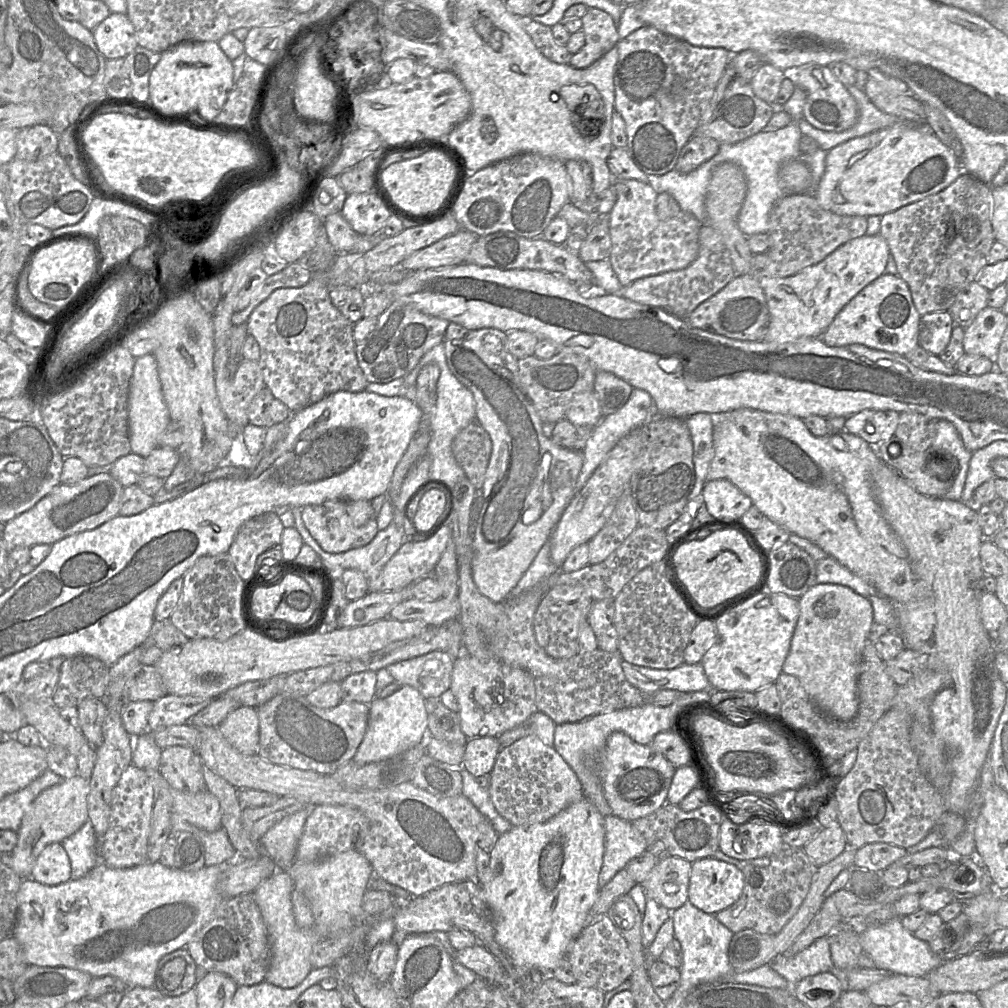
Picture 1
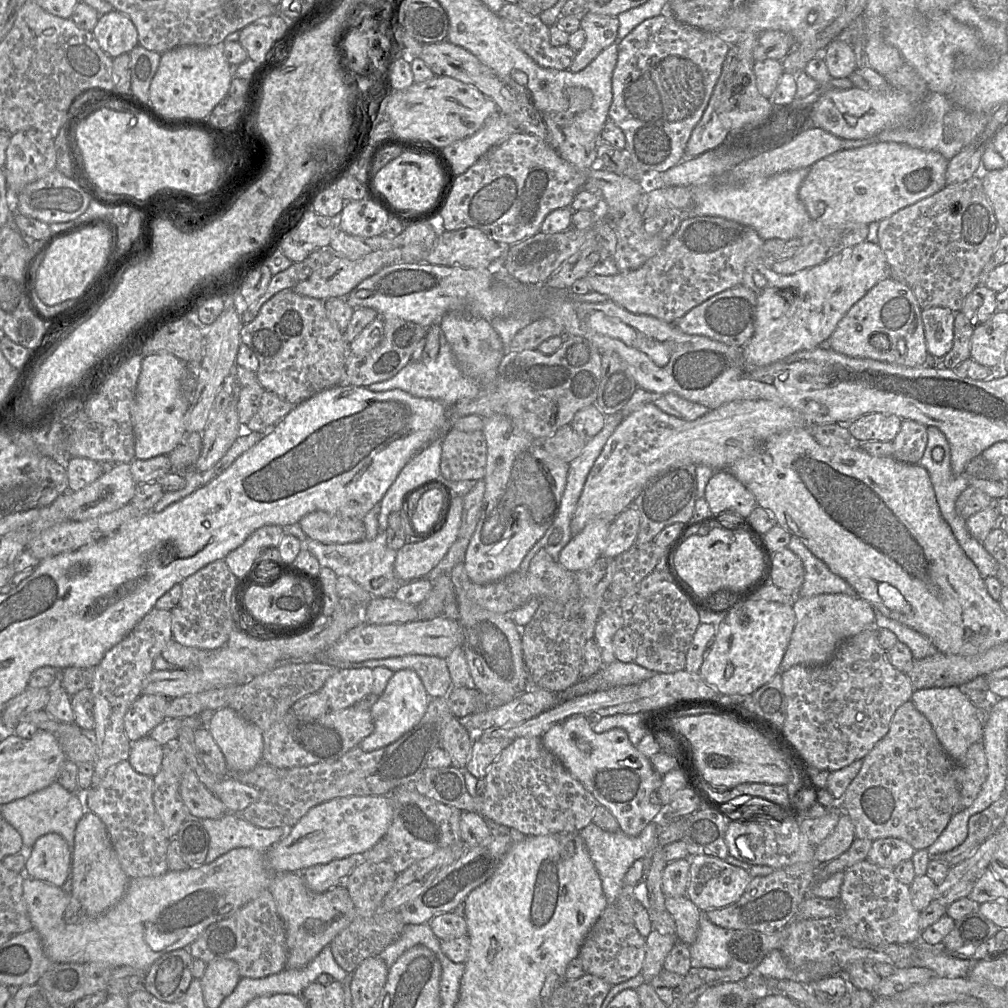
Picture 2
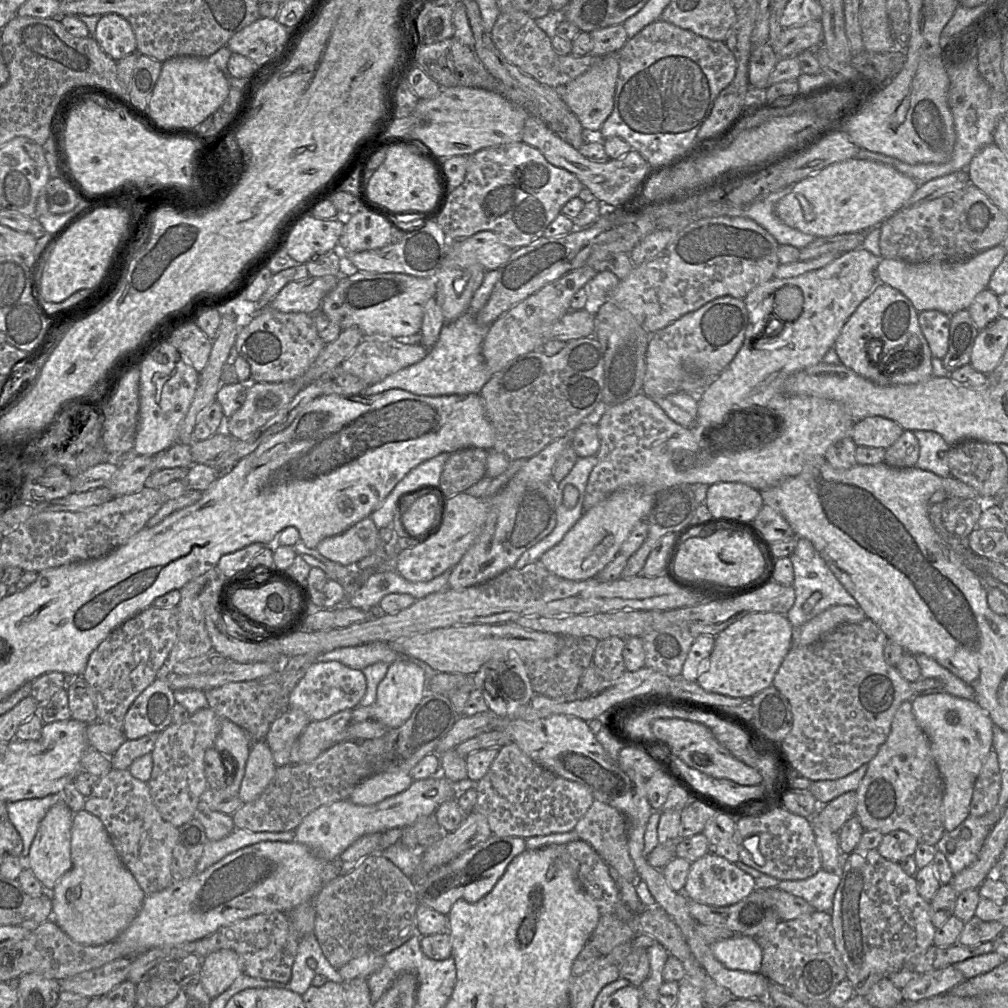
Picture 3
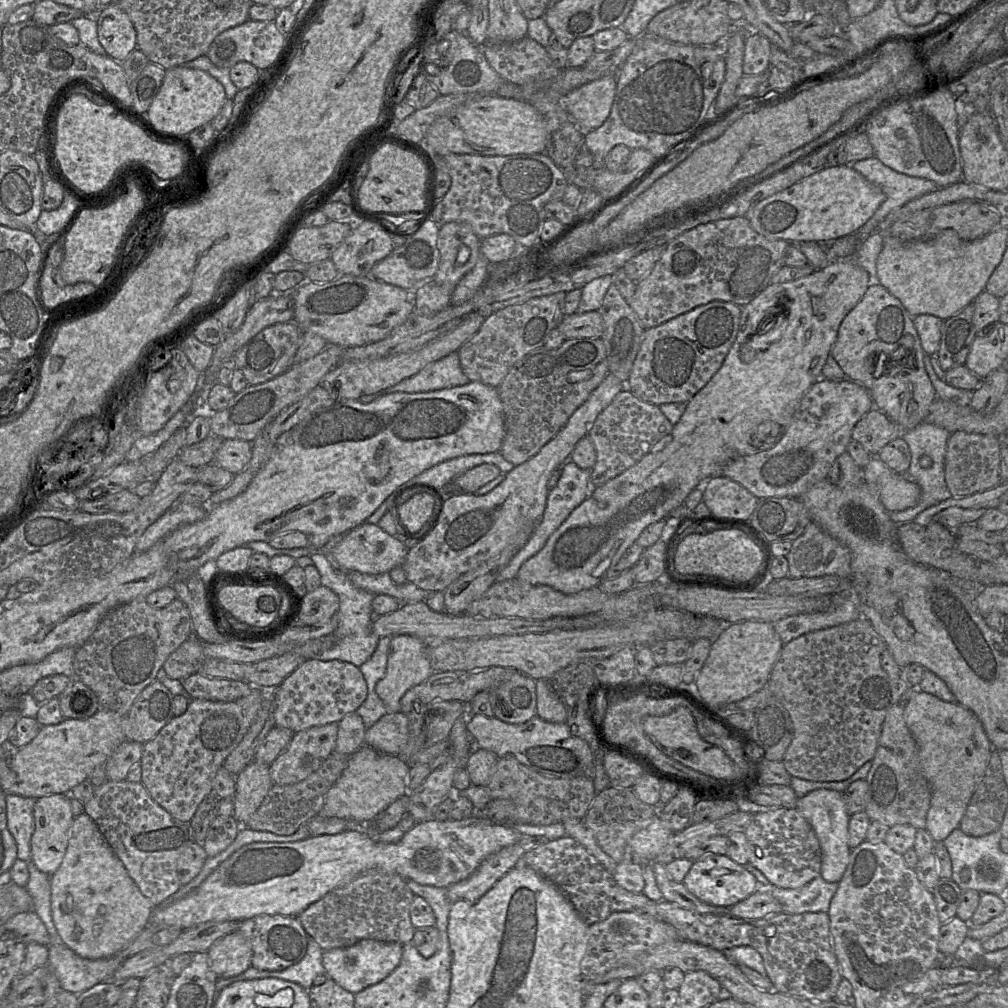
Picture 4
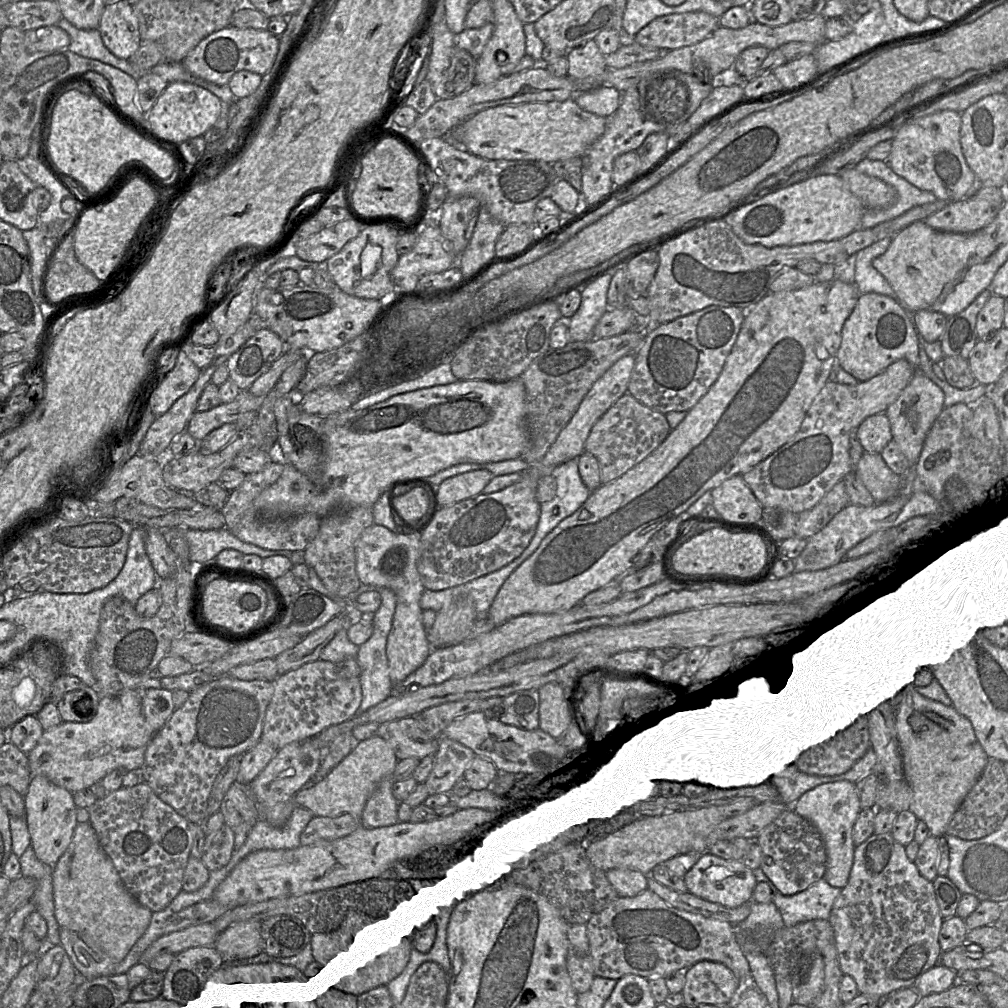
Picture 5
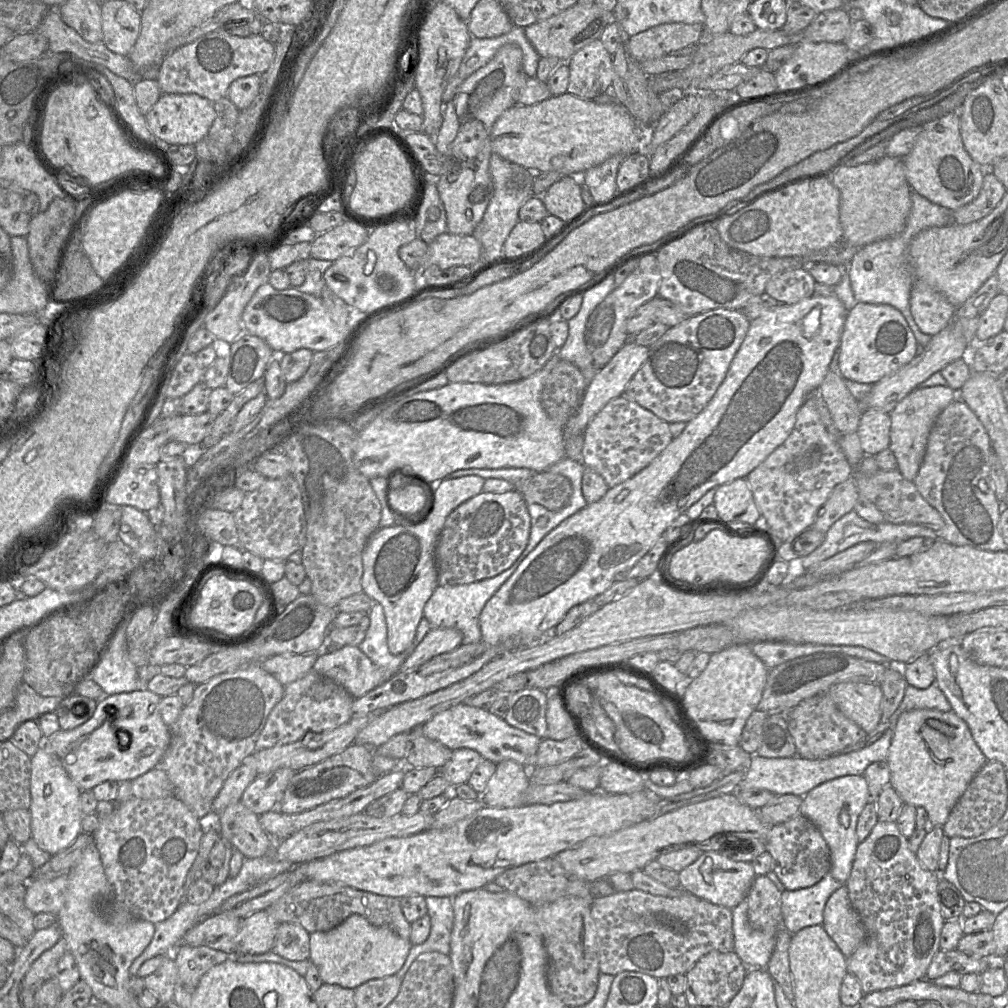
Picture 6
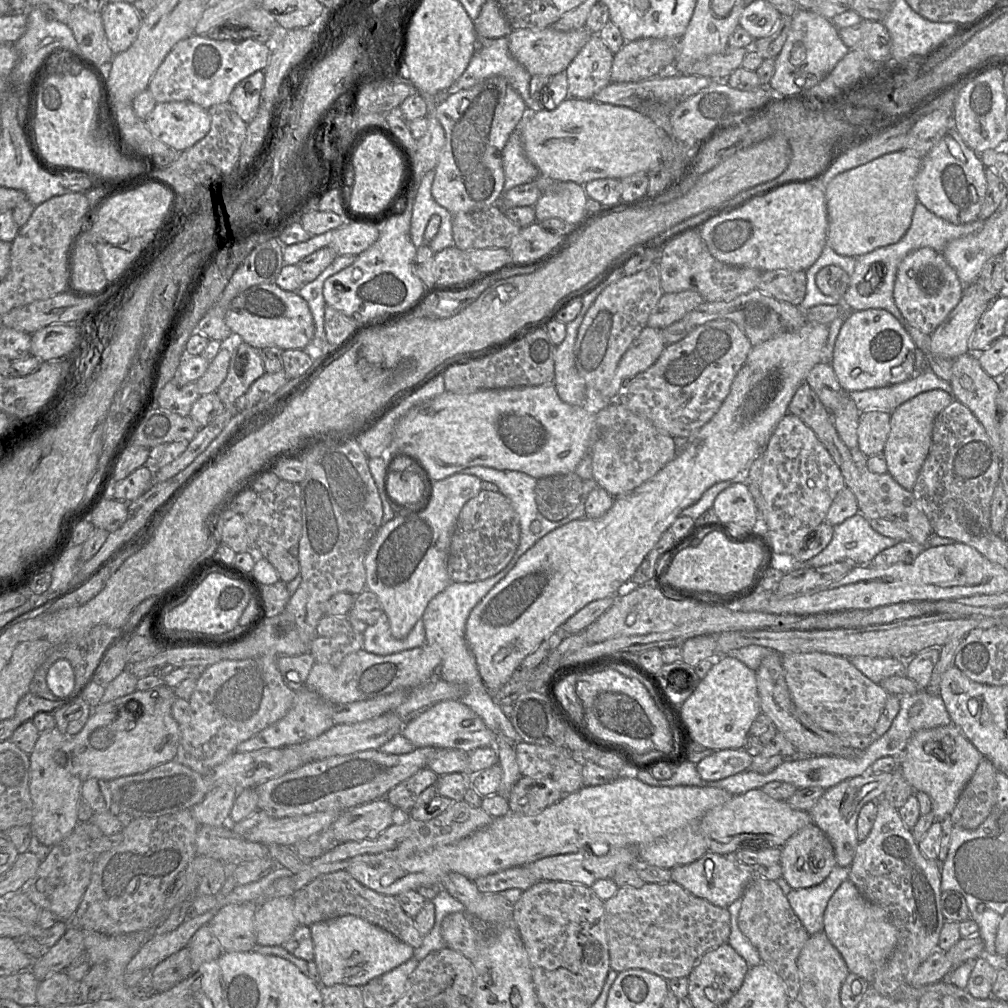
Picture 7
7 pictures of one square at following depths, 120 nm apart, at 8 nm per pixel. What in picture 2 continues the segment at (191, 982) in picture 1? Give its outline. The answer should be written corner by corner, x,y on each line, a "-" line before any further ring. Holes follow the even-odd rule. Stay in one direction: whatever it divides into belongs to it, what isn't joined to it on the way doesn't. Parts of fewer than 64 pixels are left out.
187,948
162,955
147,971
144,989
161,1001
178,1001
193,980
193,960

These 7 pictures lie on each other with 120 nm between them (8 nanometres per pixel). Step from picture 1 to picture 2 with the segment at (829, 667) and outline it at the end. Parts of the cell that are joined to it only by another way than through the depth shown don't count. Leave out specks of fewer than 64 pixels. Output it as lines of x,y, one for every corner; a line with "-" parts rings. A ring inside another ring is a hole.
795,593
793,609
796,623
782,659
779,674
794,665
822,666
827,664
842,641
873,627
875,621
874,609
868,602
845,594
796,597

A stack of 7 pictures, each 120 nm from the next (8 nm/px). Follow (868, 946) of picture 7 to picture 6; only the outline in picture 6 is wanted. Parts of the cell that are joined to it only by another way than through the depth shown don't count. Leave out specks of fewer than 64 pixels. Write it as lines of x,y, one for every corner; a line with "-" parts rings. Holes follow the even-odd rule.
845,885
827,900
822,926
845,958
850,957
865,940
865,929
850,903

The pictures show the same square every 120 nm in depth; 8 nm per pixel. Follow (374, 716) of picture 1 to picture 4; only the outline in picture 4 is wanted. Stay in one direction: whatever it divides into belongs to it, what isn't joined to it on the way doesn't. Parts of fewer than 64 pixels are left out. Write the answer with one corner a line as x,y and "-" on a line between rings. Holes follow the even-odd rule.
410,635
390,637
392,638
388,651
386,674
375,687
387,714
400,712
400,701
403,695
412,687
423,683
433,673
428,656
428,646
422,640

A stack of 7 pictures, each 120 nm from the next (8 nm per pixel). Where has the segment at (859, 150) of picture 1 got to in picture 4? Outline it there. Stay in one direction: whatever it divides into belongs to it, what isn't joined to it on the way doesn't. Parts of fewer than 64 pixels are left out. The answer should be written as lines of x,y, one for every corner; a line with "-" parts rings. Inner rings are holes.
844,164
825,168
762,200
746,217
757,233
770,240
831,243
857,231
884,200
880,188

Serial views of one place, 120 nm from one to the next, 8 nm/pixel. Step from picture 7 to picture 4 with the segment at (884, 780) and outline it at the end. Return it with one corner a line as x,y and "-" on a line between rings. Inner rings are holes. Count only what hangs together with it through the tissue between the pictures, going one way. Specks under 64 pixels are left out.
817,789
801,797
795,809
809,822
821,848
821,877
827,882
840,882
850,862
848,844
850,815
843,793
830,789

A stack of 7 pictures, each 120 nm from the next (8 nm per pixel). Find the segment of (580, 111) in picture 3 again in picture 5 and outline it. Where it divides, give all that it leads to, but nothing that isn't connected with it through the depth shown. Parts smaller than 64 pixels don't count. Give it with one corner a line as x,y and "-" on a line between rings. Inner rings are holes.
601,85
595,89
577,93
574,96
578,106
601,117
610,117
619,107
620,91
611,85

